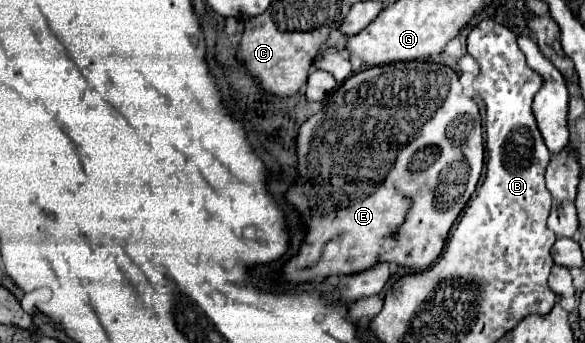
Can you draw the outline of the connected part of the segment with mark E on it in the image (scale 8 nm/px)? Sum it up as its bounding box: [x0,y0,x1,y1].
[278,60,484,282]

